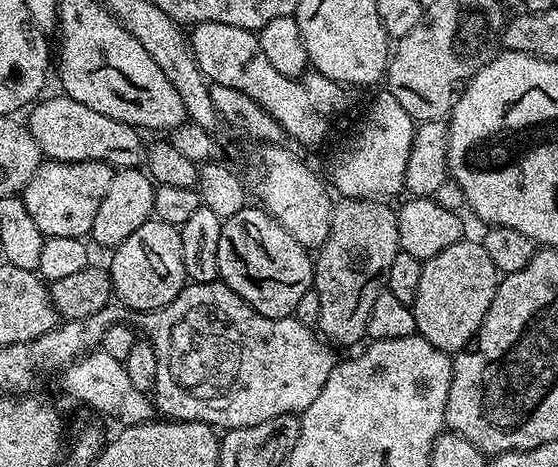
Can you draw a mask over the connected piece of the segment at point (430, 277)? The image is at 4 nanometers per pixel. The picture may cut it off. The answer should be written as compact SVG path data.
M469 240L456 241L422 264L419 291L411 306L419 336L450 355L460 353L476 338L491 299L495 299L499 280L495 263L483 251L480 240Z

